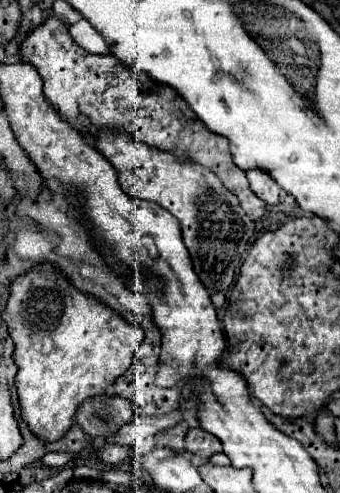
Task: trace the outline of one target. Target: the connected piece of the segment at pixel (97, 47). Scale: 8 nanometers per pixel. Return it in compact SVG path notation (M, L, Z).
M81 19L79 23L69 27L69 33L75 39L75 43L79 43L83 49L87 49L91 53L99 53L99 55L109 53L109 47L107 47L105 39L89 25L89 21Z

